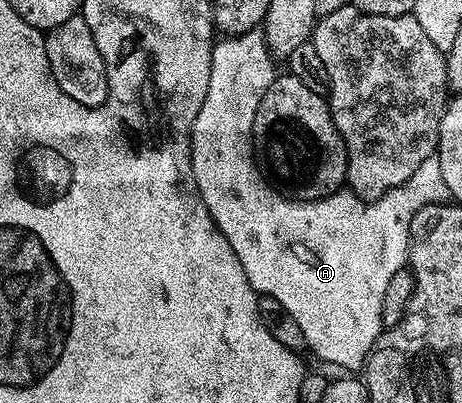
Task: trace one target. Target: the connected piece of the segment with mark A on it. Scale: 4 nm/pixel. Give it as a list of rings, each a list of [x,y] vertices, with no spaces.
[[[261,30],[245,31],[242,35],[222,37],[215,42],[212,53],[212,69],[208,77],[208,93],[204,97],[204,105],[200,105],[200,113],[196,113],[196,121],[192,125],[192,133],[190,134],[190,160],[194,166],[194,180],[208,213],[216,221],[220,233],[224,233],[224,237],[228,237],[228,245],[232,245],[232,253],[236,253],[236,257],[240,257],[240,265],[244,265],[244,277],[248,277],[252,289],[257,291],[259,296],[277,301],[290,314],[292,321],[296,321],[296,325],[300,325],[300,333],[304,333],[304,341],[309,354],[314,354],[316,358],[323,359],[324,362],[331,363],[334,367],[347,367],[350,370],[347,372],[354,373],[357,372],[354,371],[357,367],[359,370],[365,364],[375,343],[378,342],[378,336],[384,330],[382,325],[384,293],[388,289],[388,281],[392,281],[395,273],[407,266],[410,253],[410,227],[386,227],[386,223],[366,223],[366,215],[362,213],[363,200],[355,198],[350,193],[329,195],[323,199],[296,200],[287,197],[281,190],[272,186],[271,180],[264,174],[256,154],[254,122],[256,121],[256,113],[260,109],[260,101],[264,101],[264,93],[268,93],[268,89],[276,77],[274,64],[276,64],[276,59],[271,54],[270,47]]]

